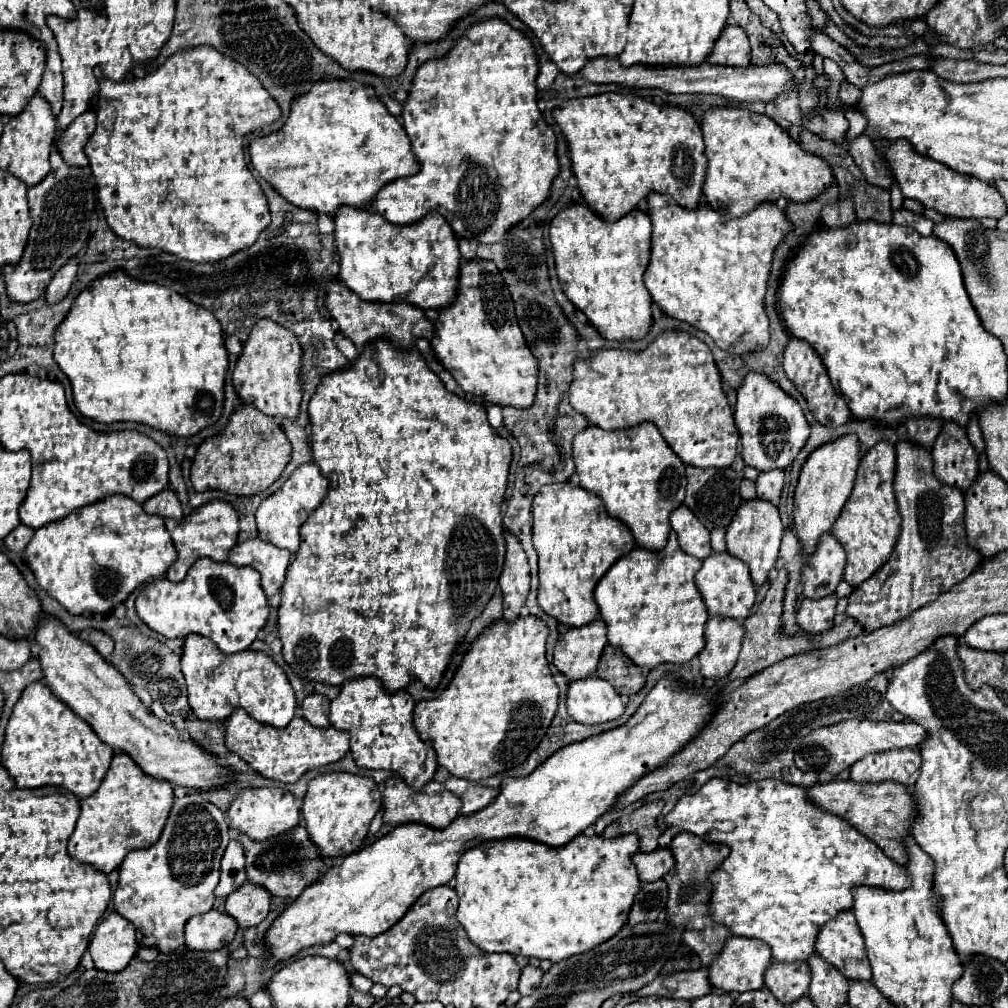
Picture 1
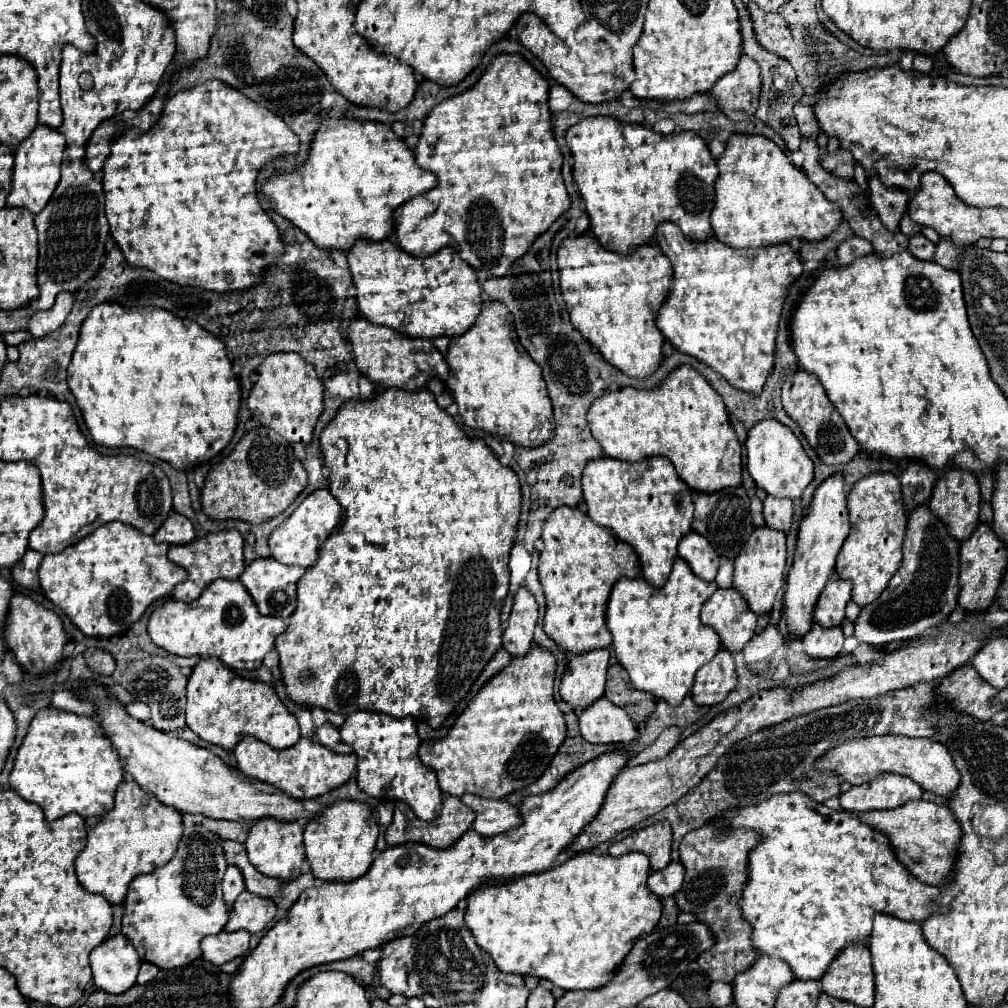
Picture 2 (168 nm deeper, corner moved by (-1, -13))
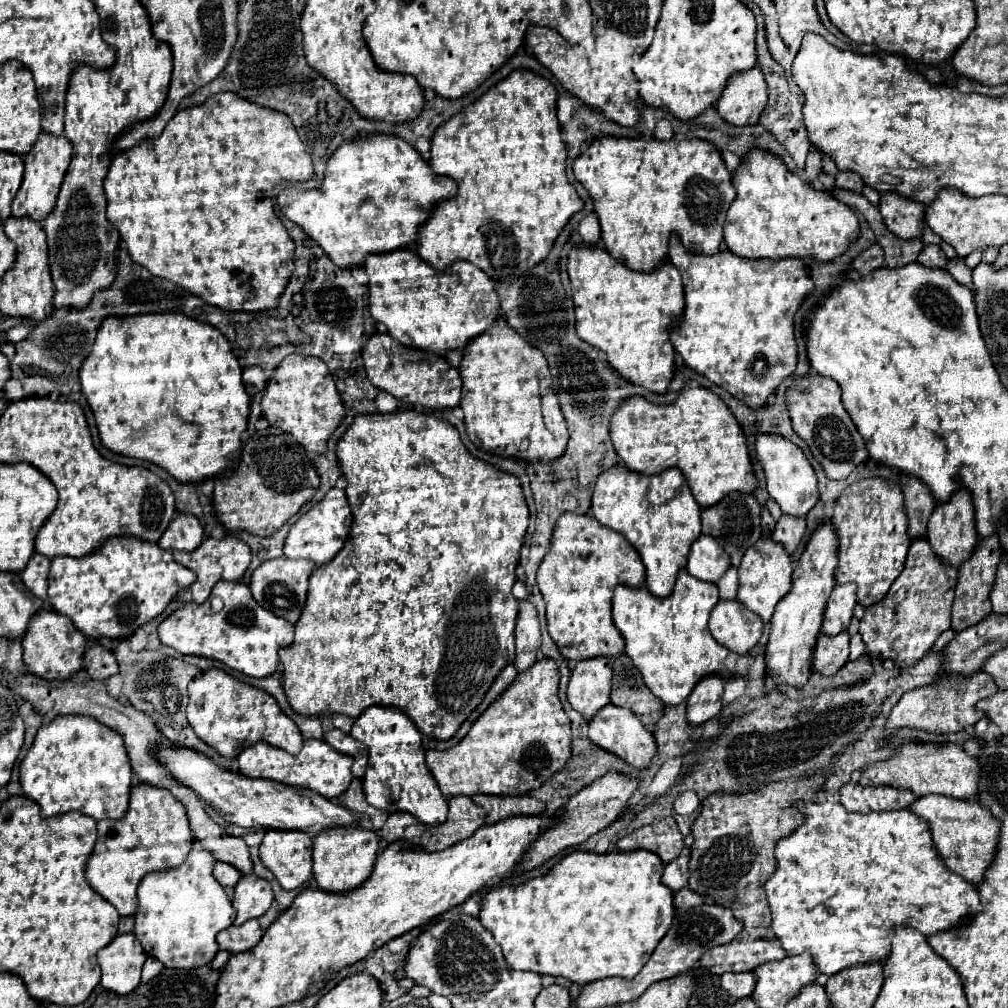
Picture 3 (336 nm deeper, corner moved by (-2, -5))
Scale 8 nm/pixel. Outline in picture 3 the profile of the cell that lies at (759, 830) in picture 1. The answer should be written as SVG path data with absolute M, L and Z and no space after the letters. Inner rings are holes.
M799 802L805 824L775 846L777 872L767 880L767 900L773 914L773 932L789 956L809 952L817 968L833 976L851 966L885 962L891 952L891 934L897 926L911 926L923 936L945 932L983 910L977 886L951 872L937 854L929 824L911 810L857 814L837 802Z

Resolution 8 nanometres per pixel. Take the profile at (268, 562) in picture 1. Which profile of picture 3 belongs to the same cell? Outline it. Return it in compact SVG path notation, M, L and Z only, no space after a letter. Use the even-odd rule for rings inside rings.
M289 558L267 560L253 572L253 578L249 584L251 594L257 600L257 604L271 610L275 616L281 616L281 618L289 620L291 624L295 624L305 608L307 580L315 568L317 568L317 564L311 560L289 560Z

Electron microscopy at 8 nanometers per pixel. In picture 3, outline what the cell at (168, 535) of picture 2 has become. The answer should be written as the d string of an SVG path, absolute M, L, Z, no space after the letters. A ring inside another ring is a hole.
M177 514L159 540L161 550L193 552L203 542L203 526L193 514Z

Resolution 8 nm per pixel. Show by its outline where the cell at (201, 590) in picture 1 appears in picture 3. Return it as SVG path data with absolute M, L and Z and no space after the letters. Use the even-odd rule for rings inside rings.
M217 582L215 590L211 592L211 598L205 604L185 604L183 608L175 610L169 618L165 618L159 624L159 640L165 646L175 648L179 654L191 654L191 656L203 656L213 658L223 664L227 664L233 670L243 672L251 678L267 678L273 676L279 664L277 652L281 648L287 648L293 644L293 624L271 614L263 606L259 606L247 584L243 582Z

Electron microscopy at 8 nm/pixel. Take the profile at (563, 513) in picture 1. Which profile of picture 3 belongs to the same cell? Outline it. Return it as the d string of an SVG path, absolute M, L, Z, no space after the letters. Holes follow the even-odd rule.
M563 514L557 520L551 550L537 570L537 586L547 604L547 630L565 660L617 656L625 640L611 620L611 598L619 584L641 588L645 566L637 550L615 530L601 526L591 516Z

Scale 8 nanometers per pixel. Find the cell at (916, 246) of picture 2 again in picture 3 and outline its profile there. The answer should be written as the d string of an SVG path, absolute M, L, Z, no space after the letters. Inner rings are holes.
M925 246L923 252L919 254L919 262L927 268L945 268L947 266L947 256L939 246Z

